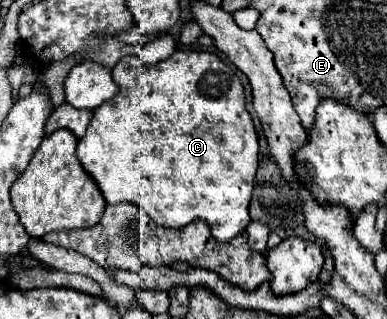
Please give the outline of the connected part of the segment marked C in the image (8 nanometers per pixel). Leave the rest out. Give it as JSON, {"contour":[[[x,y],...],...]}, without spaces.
{"contour":[[[175,50],[167,60],[161,60],[157,64],[153,64],[153,66],[141,64],[139,58],[135,58],[135,56],[119,60],[119,64],[115,64],[115,68],[113,68],[113,80],[119,84],[119,92],[115,94],[115,98],[111,98],[109,102],[101,104],[93,112],[93,120],[91,120],[91,124],[87,128],[87,134],[79,140],[79,146],[77,146],[79,162],[91,174],[91,178],[97,182],[97,186],[103,192],[107,204],[135,202],[149,214],[149,218],[153,222],[157,222],[159,226],[165,226],[165,228],[181,228],[181,226],[187,226],[193,220],[207,220],[211,224],[213,238],[219,240],[219,242],[227,242],[233,236],[237,236],[239,232],[243,232],[247,228],[247,224],[251,222],[251,218],[249,218],[249,202],[251,202],[253,180],[255,180],[257,164],[259,164],[259,136],[257,136],[255,122],[253,122],[251,114],[245,108],[245,92],[243,92],[241,80],[235,74],[235,70],[231,70],[213,52]]]}

